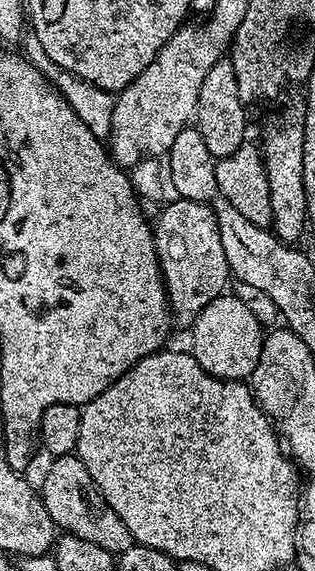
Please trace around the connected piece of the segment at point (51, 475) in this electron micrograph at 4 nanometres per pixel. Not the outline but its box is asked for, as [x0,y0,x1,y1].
[42,457,134,555]

